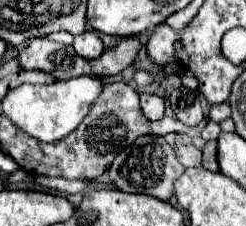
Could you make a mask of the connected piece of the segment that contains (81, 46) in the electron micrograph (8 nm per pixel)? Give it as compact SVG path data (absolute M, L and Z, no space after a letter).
M85 31L85 33L77 35L73 41L73 47L75 47L75 53L85 59L97 59L105 51L103 41L99 39L99 35L95 31Z

